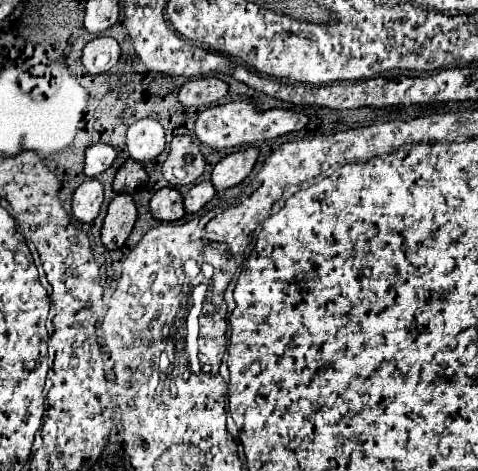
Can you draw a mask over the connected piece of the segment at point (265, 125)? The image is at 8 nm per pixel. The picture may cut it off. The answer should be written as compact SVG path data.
M225 103L225 105L215 105L199 113L195 121L195 137L199 143L213 147L213 149L223 149L223 147L239 147L245 143L255 143L255 141L265 141L273 139L291 131L299 131L307 125L307 117L303 113L287 111L287 109L269 109L269 111L257 111L251 103Z

